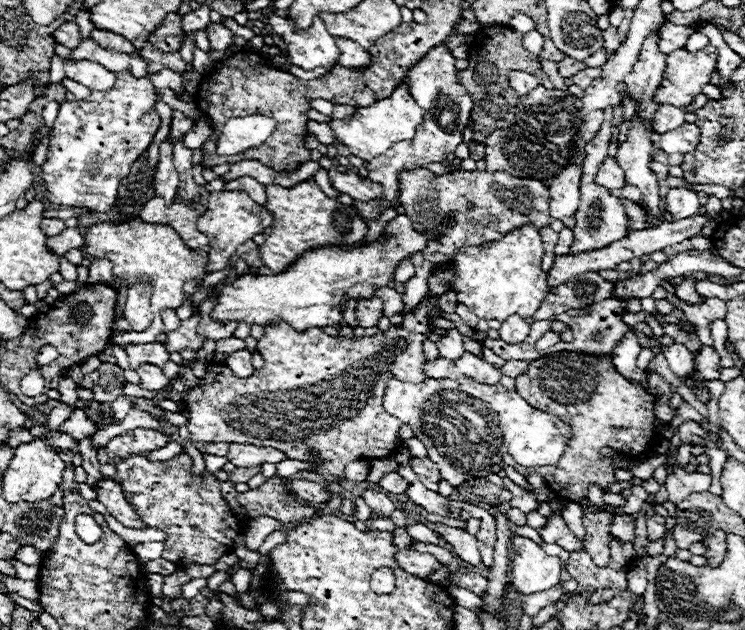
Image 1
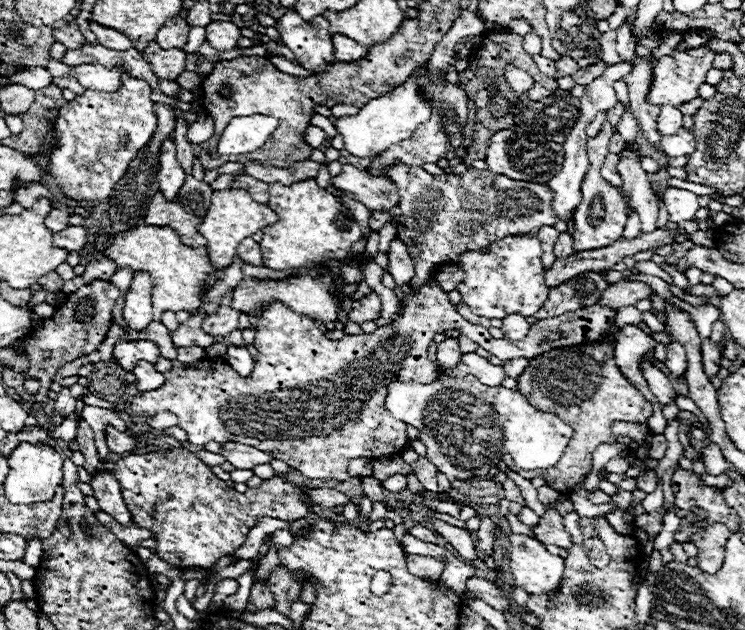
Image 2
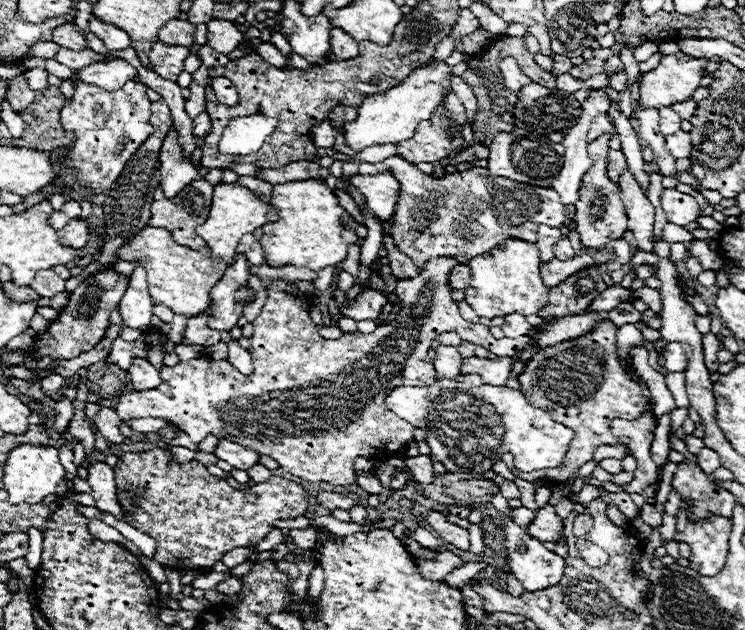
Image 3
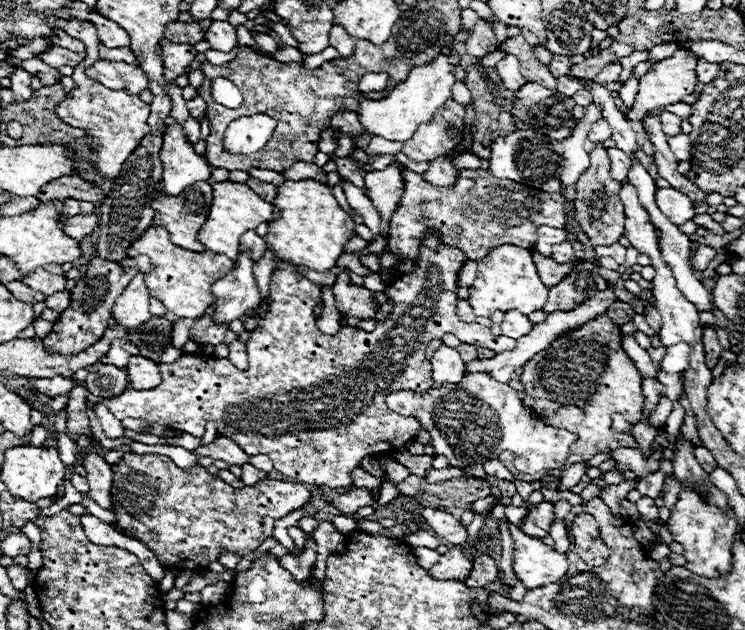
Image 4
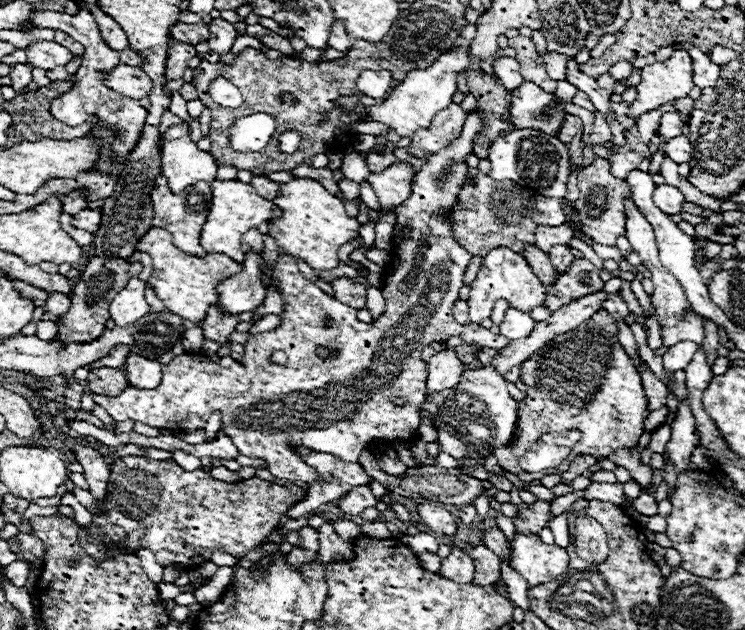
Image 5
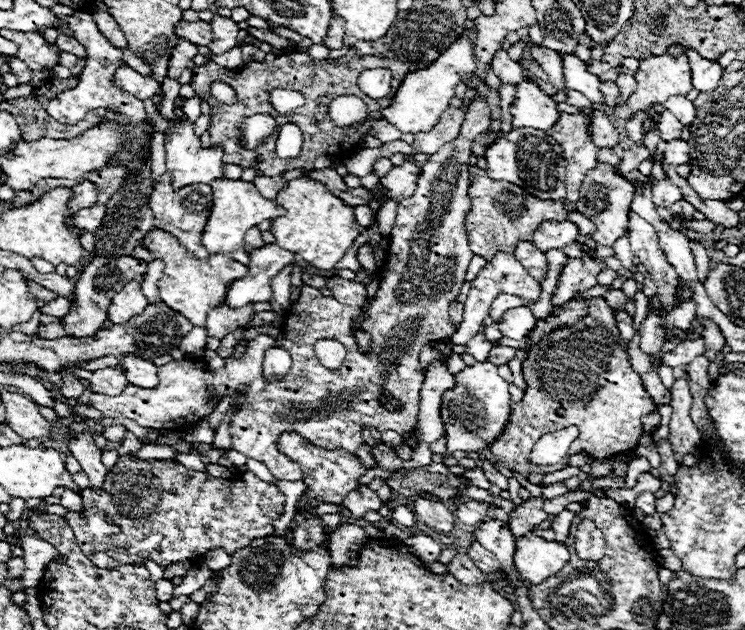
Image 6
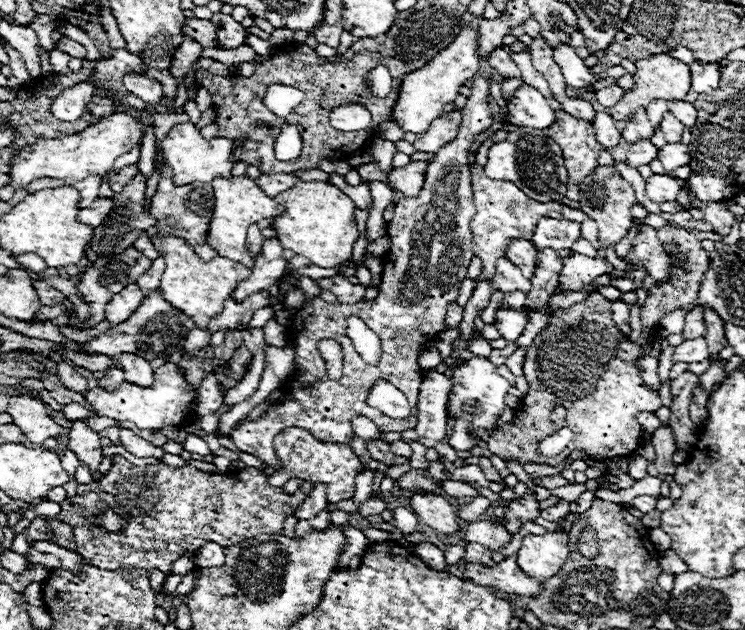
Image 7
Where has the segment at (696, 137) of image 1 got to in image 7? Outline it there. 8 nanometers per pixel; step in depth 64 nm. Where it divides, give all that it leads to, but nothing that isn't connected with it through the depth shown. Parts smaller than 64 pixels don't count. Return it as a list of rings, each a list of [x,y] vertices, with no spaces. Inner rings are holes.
[[[682,142],[666,144],[666,146],[658,152],[658,160],[664,164],[666,172],[672,174],[678,166],[690,164],[690,146],[682,144]]]

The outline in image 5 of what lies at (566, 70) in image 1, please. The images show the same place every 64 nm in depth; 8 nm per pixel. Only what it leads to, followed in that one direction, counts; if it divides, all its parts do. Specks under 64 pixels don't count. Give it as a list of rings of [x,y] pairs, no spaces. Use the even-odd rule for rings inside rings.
[[[548,52],[546,56],[542,56],[542,60],[546,64],[546,72],[550,74],[550,78],[554,78],[554,80],[564,80],[566,78],[566,62],[568,62],[568,58],[564,54]]]

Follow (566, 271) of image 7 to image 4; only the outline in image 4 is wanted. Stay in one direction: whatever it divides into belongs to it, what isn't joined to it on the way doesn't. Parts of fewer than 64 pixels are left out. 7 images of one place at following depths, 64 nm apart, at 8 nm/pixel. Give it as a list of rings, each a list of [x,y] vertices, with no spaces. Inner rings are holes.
[[[580,262],[578,270],[574,274],[568,274],[558,286],[550,288],[548,302],[542,308],[546,314],[558,312],[558,310],[574,310],[584,300],[592,298],[596,292],[606,290],[606,280],[598,274],[596,266],[592,262]]]

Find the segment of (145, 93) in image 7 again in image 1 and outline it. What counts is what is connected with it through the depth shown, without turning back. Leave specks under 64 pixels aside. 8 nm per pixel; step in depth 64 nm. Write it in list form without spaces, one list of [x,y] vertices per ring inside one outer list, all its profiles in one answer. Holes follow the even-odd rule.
[[[64,60],[64,74],[66,78],[90,88],[90,90],[110,90],[116,82],[114,72],[106,70],[104,66],[100,66],[98,62],[90,62],[90,60]]]

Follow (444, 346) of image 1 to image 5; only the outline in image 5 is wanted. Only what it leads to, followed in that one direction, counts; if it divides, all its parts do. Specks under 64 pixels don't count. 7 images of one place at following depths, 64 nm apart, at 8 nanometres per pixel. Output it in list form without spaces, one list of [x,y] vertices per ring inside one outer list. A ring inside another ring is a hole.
[[[444,348],[430,358],[428,370],[430,370],[428,394],[430,394],[430,392],[440,392],[444,388],[456,386],[464,372],[464,364],[458,360],[452,348]]]

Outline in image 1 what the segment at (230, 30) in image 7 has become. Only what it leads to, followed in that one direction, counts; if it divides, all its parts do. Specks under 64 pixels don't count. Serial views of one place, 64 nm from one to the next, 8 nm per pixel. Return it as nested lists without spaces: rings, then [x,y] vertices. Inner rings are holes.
[[[212,22],[212,24],[206,28],[206,32],[208,32],[208,40],[210,40],[210,48],[212,48],[212,50],[226,50],[226,48],[232,46],[234,34],[232,34],[228,28],[224,28],[222,24]]]

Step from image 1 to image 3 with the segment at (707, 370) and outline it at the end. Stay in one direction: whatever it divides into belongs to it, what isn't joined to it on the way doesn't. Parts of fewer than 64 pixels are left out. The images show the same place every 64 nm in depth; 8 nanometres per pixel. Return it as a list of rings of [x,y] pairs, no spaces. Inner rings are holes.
[[[712,332],[704,334],[704,362],[706,362],[706,368],[710,372],[716,372],[718,366],[720,366],[718,356],[716,356],[720,348],[722,348],[722,342]]]

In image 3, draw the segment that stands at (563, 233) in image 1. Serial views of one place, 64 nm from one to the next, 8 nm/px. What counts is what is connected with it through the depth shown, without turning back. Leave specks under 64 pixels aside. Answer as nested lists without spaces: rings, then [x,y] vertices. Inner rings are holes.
[[[562,236],[562,238],[558,240],[558,244],[554,246],[554,254],[556,254],[558,260],[566,260],[566,258],[574,256],[574,248],[572,248],[568,236]]]

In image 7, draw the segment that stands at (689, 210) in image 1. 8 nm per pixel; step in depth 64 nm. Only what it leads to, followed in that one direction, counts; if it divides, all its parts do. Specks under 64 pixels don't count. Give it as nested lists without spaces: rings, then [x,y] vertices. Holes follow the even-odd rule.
[[[652,174],[648,180],[646,180],[646,194],[652,202],[672,202],[676,200],[680,192],[680,186],[676,184],[676,180],[672,176],[658,176],[658,174]]]

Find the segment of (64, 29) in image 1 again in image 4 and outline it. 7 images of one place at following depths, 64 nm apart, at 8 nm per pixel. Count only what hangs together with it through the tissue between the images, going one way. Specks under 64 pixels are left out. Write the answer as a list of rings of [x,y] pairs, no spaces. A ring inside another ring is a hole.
[[[54,30],[50,42],[56,44],[56,46],[62,46],[62,48],[74,50],[74,52],[84,52],[84,50],[86,50],[86,46],[84,46],[80,40],[72,38],[72,36],[70,36],[68,32],[64,32],[64,30]]]

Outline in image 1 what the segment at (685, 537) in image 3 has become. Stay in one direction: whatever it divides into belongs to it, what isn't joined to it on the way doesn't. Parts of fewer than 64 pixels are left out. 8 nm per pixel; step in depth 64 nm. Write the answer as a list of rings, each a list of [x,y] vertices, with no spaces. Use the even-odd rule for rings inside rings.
[[[718,532],[714,534],[714,538],[706,538],[706,546],[708,546],[708,552],[706,552],[706,558],[708,558],[708,566],[718,566],[726,554],[726,534]]]

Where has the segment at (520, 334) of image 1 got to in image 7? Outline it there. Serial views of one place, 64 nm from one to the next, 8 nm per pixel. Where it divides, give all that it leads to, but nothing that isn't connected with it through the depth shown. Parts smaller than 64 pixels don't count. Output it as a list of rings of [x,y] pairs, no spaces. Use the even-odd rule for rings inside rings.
[[[498,310],[494,326],[498,328],[502,338],[514,342],[524,332],[526,322],[528,322],[528,314],[522,310]]]

